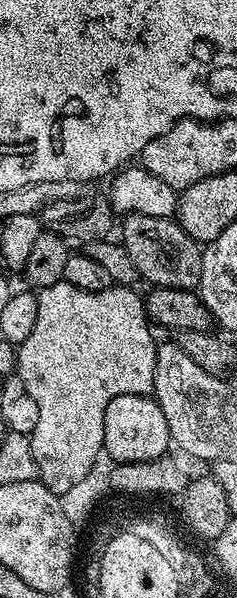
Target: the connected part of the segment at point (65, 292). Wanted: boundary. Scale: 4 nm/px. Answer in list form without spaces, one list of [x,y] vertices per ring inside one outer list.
[[[65,281],[56,285],[48,285],[37,292],[38,304],[36,305],[36,325],[32,328],[32,333],[22,343],[16,347],[16,376],[22,382],[21,390],[36,401],[36,409],[40,409],[40,417],[36,420],[36,429],[30,436],[32,445],[32,455],[36,457],[38,465],[38,479],[45,485],[53,495],[61,497],[71,489],[72,485],[77,485],[84,479],[85,475],[92,469],[92,465],[98,457],[103,454],[104,448],[104,413],[108,409],[108,401],[112,401],[121,395],[150,395],[154,389],[154,370],[156,369],[156,353],[159,344],[154,343],[152,324],[146,318],[146,308],[141,294],[137,295],[134,289],[126,285],[115,285],[97,291],[88,293],[84,289],[76,289],[76,285]]]

